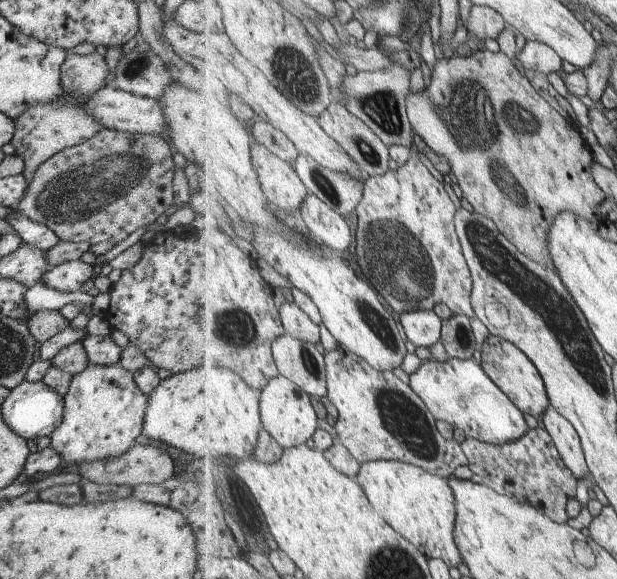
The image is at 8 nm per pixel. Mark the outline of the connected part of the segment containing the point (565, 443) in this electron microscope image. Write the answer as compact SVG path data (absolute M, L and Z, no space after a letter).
M552 405L543 412L542 419L565 463L579 479L584 478L590 467L576 427Z

